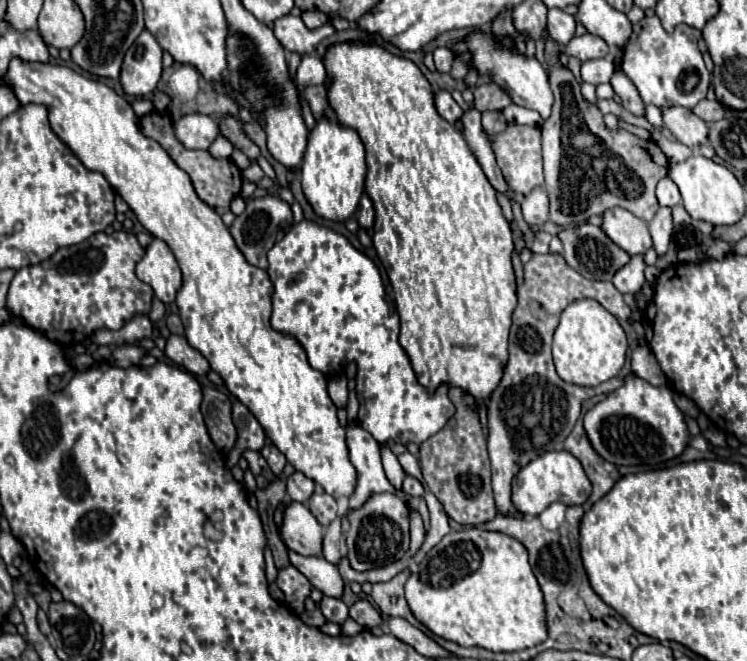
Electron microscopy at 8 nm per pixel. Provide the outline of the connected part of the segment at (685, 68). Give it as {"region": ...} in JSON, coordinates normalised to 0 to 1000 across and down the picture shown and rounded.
{"region":[[[881,24],[862,27],[859,33],[849,36],[846,54],[835,70],[830,100],[833,109],[854,133],[862,157],[876,157],[881,163],[892,160],[929,163],[940,148],[945,148],[945,139],[950,133],[950,109],[932,67],[937,54],[940,54],[937,45],[921,36],[908,36],[905,45],[894,51],[886,42]]]}

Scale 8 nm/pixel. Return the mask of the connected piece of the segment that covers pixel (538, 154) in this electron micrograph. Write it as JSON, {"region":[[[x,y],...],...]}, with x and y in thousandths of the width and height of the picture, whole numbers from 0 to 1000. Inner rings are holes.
{"region":[[[680,188],[680,194],[659,212],[659,227],[664,233],[667,251],[672,254],[672,263],[677,269],[677,278],[683,287],[691,293],[707,293],[715,281],[723,281],[728,275],[728,260],[726,260],[726,212],[723,212],[723,197],[712,191],[693,191],[693,188]]]}

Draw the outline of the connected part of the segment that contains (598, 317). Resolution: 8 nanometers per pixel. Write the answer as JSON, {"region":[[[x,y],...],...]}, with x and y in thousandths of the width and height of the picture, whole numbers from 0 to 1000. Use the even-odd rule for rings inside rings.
{"region":[[[779,451],[755,466],[739,520],[742,554],[752,575],[774,584],[801,584],[827,569],[830,557],[835,554],[839,528],[841,516],[833,493],[803,457]]]}

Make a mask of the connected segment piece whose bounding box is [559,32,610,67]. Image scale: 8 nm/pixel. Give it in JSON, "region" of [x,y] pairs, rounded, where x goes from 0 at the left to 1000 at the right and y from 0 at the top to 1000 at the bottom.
{"region":[[[784,48],[779,54],[768,54],[755,70],[755,76],[748,88],[752,98],[759,101],[763,85],[793,91],[793,88],[811,88],[814,79],[817,79],[817,73],[814,73],[814,67],[803,54],[795,54],[795,51]]]}

